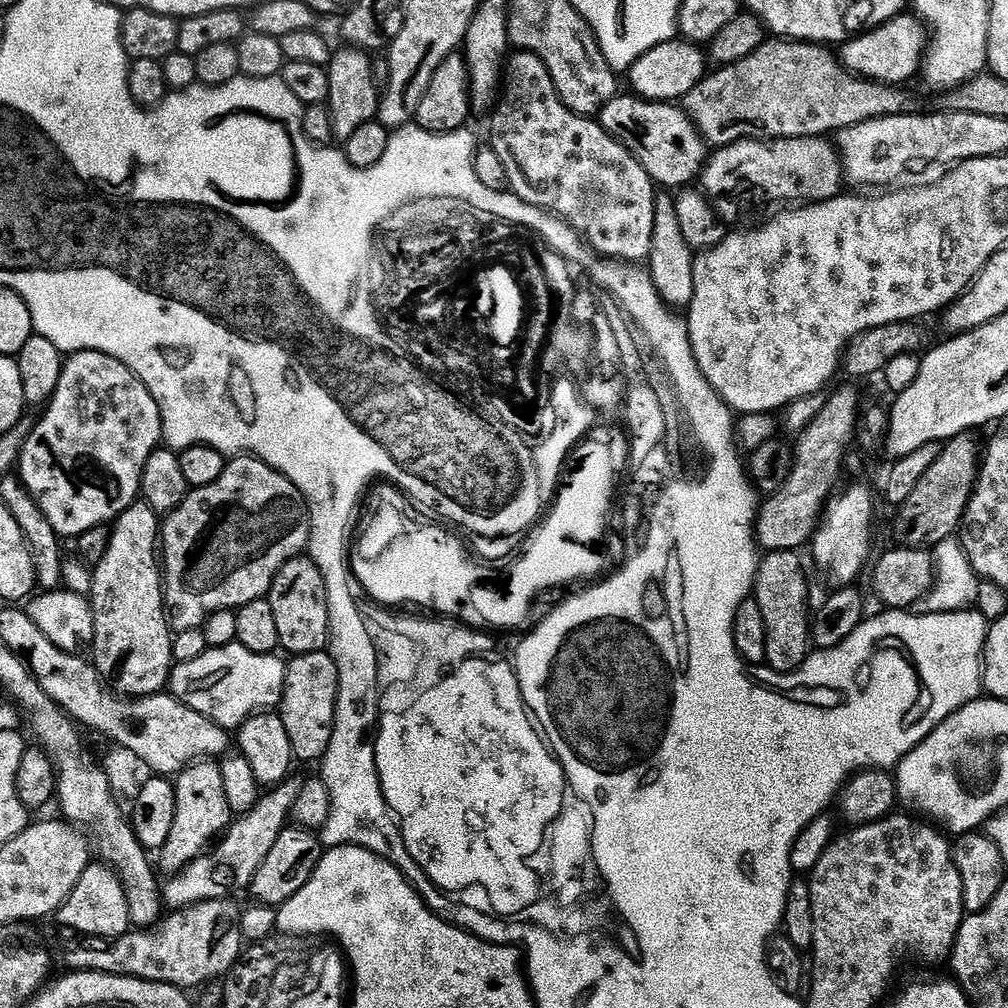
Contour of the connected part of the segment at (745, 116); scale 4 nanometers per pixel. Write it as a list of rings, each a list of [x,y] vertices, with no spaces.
[[[768,38],[762,46],[758,46],[758,50],[754,50],[754,54],[750,54],[750,58],[742,58],[742,62],[725,64],[715,70],[717,72],[709,71],[682,101],[684,111],[712,146],[727,146],[740,140],[827,137],[858,122],[877,120],[883,116],[903,116],[912,104],[903,87],[865,80],[863,76],[849,72],[831,47],[806,40]]]

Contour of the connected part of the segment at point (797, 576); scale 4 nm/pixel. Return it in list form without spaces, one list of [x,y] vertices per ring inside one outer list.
[[[794,550],[765,553],[757,563],[756,582],[753,585],[754,599],[762,607],[762,616],[766,621],[765,665],[778,673],[799,669],[812,650],[808,580],[799,556]]]

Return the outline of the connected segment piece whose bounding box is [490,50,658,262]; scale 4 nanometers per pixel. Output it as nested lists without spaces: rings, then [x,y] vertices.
[[[518,50],[507,59],[504,71],[504,89],[490,119],[492,119],[490,146],[495,149],[498,158],[502,158],[502,166],[506,166],[506,178],[508,179],[509,189],[513,194],[520,200],[525,200],[527,204],[531,204],[533,208],[545,208],[547,212],[552,213],[553,217],[563,220],[569,227],[575,229],[579,235],[584,237],[595,253],[600,255],[601,252],[602,255],[608,256],[604,258],[611,258],[616,262],[647,261],[652,249],[652,239],[654,238],[654,214],[656,213],[656,197],[658,195],[657,185],[653,184],[646,174],[646,170],[629,154],[626,146],[622,146],[609,135],[595,119],[579,116],[561,102],[554,82],[550,78],[550,72],[540,56],[533,52]]]

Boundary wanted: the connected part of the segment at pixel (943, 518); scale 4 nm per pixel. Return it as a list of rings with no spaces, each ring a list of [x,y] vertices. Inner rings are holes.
[[[971,431],[958,434],[953,440],[947,441],[941,447],[938,454],[938,462],[926,470],[926,474],[914,486],[910,498],[906,498],[904,504],[899,505],[896,516],[896,525],[892,532],[896,535],[895,543],[906,548],[931,549],[938,542],[951,540],[957,535],[961,520],[964,519],[964,511],[968,509],[968,499],[972,497],[972,490],[976,487],[976,477],[980,474],[982,463],[982,444],[975,440]]]

